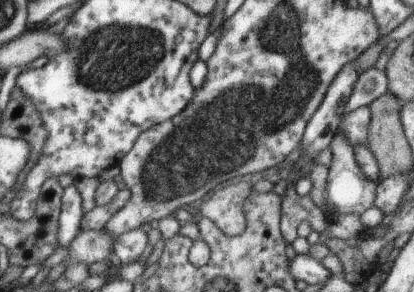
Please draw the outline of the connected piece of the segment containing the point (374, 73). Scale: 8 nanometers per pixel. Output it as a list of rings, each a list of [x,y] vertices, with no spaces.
[[[375,67],[362,71],[353,86],[353,91],[345,108],[345,114],[350,114],[353,110],[364,107],[382,96],[389,97],[388,86],[385,71]]]

